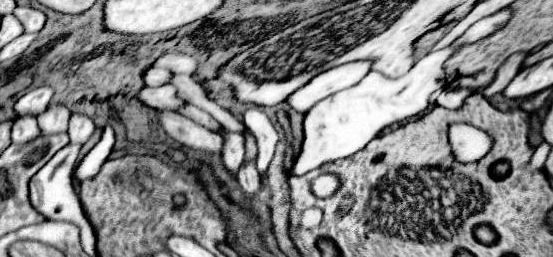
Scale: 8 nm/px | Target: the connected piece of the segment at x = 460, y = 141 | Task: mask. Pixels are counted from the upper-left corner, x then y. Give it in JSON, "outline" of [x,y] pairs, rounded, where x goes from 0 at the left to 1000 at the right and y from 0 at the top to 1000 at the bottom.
{"outline":[[[816,490],[816,568],[830,630],[859,630],[888,576],[888,537],[859,490]]]}

